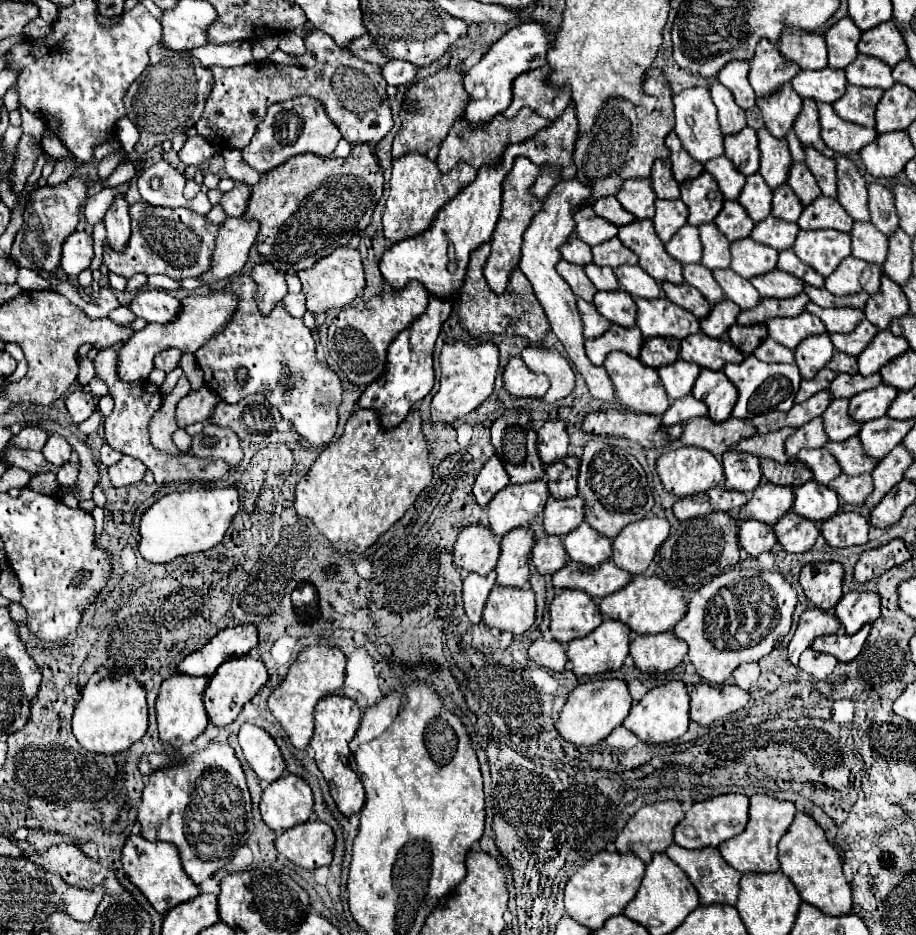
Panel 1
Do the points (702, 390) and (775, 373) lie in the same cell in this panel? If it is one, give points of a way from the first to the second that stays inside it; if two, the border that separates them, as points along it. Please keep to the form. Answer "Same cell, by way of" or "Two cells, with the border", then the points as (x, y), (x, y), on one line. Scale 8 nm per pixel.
Two cells, with the border (723, 371), (724, 374), (728, 377), (728, 380), (730, 380), (730, 382), (734, 384), (737, 390), (737, 400), (734, 409), (732, 410), (731, 417)

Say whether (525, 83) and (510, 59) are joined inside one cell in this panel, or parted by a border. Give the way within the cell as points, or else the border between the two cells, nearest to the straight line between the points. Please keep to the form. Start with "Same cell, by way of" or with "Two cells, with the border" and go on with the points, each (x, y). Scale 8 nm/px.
Two cells, with the border (502, 113), (512, 103), (514, 80), (518, 76), (520, 76), (520, 74), (528, 72), (528, 70), (535, 70), (536, 68), (546, 66)

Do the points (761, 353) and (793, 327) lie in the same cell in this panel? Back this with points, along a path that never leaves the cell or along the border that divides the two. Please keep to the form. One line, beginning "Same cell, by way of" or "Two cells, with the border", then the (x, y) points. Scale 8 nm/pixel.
Two cells, with the border (768, 337), (772, 338), (772, 340), (775, 340), (778, 344), (781, 344), (782, 346), (790, 348), (790, 350), (794, 351)

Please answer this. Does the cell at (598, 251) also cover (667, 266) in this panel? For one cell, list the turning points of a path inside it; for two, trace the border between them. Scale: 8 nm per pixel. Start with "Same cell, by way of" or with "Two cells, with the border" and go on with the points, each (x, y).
Two cells, with the border (617, 237), (626, 248), (637, 254), (637, 259), (639, 259), (638, 265)

